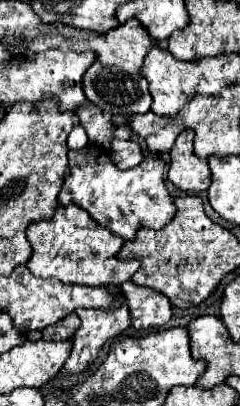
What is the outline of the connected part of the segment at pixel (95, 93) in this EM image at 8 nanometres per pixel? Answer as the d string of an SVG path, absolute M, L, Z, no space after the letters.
M129 19L109 33L85 33L85 49L97 51L97 71L85 75L85 97L111 115L139 115L151 109L149 83L141 75L145 55L157 45L137 19Z

